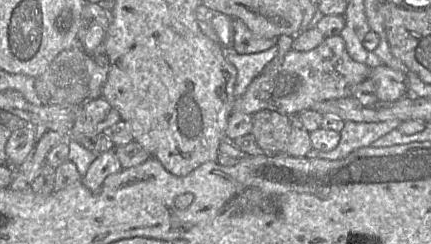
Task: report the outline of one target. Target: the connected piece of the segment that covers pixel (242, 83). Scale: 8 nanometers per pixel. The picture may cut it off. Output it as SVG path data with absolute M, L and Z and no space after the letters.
M275 45L266 51L252 54L239 54L231 47L223 48L223 53L227 61L237 69L235 95L238 97L243 95L250 83L266 69L277 55L278 47Z

